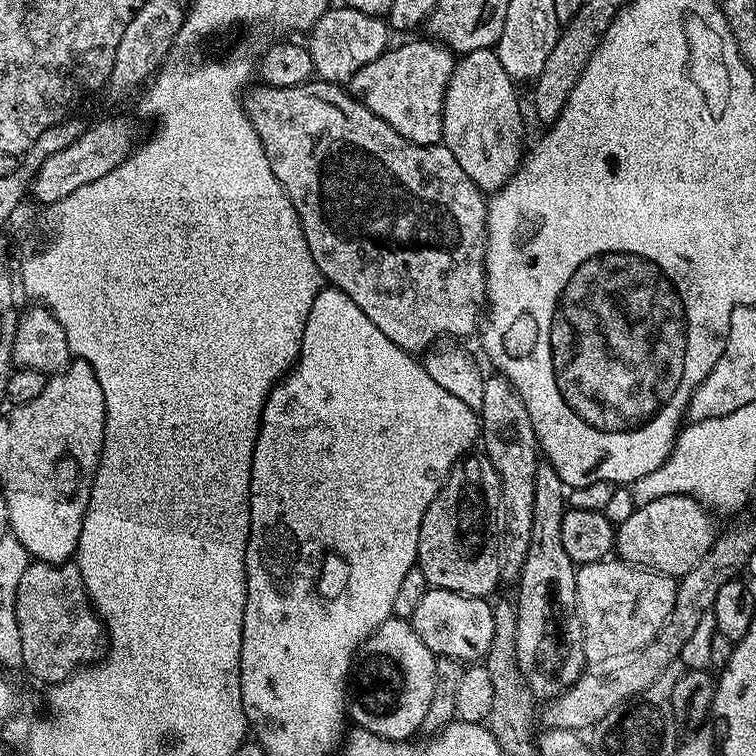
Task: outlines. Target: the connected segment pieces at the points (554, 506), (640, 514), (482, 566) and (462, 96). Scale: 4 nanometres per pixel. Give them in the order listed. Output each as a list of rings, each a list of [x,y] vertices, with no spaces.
[[[547,462],[537,463],[536,481],[534,482],[534,527],[530,529],[530,550],[526,550],[526,562],[520,571],[518,587],[520,593],[514,596],[516,606],[516,617],[518,618],[518,666],[522,670],[522,674],[526,678],[526,682],[530,686],[533,697],[551,698],[560,695],[565,688],[575,682],[583,672],[586,671],[586,661],[584,659],[584,635],[582,634],[582,626],[580,625],[580,617],[576,607],[576,569],[577,565],[573,564],[570,554],[566,554],[566,549],[562,547],[562,518],[566,511],[566,485],[562,482],[562,478],[558,478],[558,470],[554,470],[554,466]]]
[[[692,496],[654,498],[654,502],[636,506],[630,518],[616,528],[615,555],[627,564],[648,568],[673,578],[685,576],[710,550],[718,528],[712,525],[713,513]]]
[[[465,454],[457,460],[434,502],[430,502],[418,530],[416,562],[431,587],[488,598],[502,580],[500,475],[487,456],[472,455]]]
[[[490,48],[461,55],[446,86],[442,143],[454,158],[458,158],[458,166],[466,170],[466,178],[485,194],[495,194],[508,185],[526,152],[524,116],[520,113],[516,88],[510,74],[502,70],[502,62],[498,62],[495,51]]]

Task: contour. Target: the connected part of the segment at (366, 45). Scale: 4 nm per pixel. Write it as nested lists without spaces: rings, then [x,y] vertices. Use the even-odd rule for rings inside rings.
[[[347,6],[329,7],[306,36],[313,73],[331,84],[347,85],[352,76],[366,66],[366,62],[374,62],[374,58],[378,58],[389,47],[388,36],[390,29],[381,17],[362,14]]]

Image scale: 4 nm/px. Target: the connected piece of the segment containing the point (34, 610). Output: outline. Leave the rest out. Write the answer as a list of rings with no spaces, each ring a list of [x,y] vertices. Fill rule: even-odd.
[[[29,562],[18,581],[16,612],[23,667],[44,686],[70,678],[85,662],[95,662],[105,655],[104,622],[96,615],[82,574],[74,562]]]

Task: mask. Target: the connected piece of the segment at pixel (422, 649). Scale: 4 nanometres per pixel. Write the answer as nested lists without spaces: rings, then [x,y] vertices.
[[[390,618],[364,639],[350,673],[350,683],[346,688],[346,716],[357,728],[370,730],[370,734],[378,734],[391,740],[406,740],[420,732],[422,718],[426,718],[426,710],[430,707],[430,697],[434,695],[434,666],[437,657],[418,638],[408,620]]]

